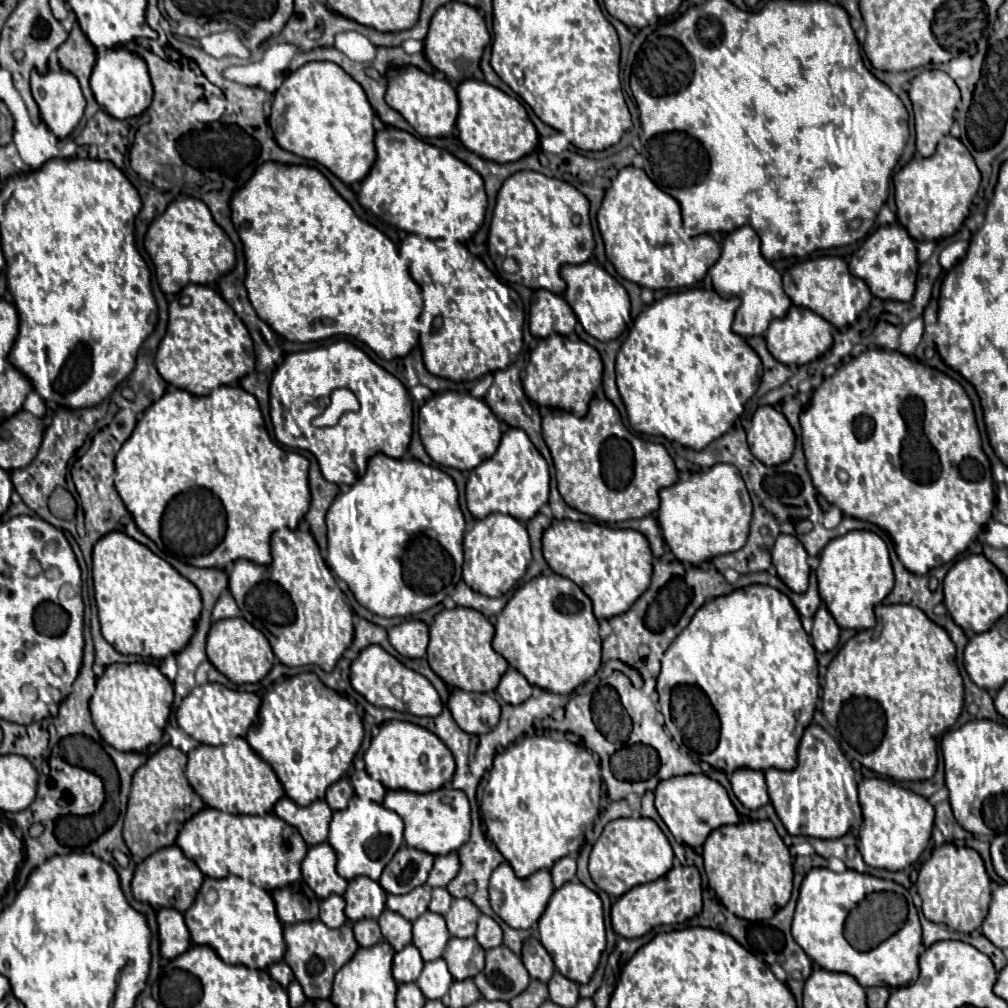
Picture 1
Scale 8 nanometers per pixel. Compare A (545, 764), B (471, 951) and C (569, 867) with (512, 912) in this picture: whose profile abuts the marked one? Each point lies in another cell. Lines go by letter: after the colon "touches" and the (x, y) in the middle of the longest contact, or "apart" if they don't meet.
A: touches (528, 875)
B: apart
C: touches (551, 879)

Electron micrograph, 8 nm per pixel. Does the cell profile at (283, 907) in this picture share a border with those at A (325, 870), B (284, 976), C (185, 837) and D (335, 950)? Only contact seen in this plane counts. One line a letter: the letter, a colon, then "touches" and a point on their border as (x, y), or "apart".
A: touches (311, 890)
B: apart
C: touches (286, 885)
D: touches (300, 922)

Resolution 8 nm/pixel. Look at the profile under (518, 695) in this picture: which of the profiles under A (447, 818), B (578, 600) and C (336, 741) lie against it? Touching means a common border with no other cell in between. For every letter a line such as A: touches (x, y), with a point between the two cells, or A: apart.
A: apart
B: touches (523, 676)
C: apart

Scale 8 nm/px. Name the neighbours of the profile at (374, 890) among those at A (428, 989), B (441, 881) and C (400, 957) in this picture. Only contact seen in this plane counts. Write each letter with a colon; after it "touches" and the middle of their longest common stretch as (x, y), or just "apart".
A: apart
B: apart
C: apart

